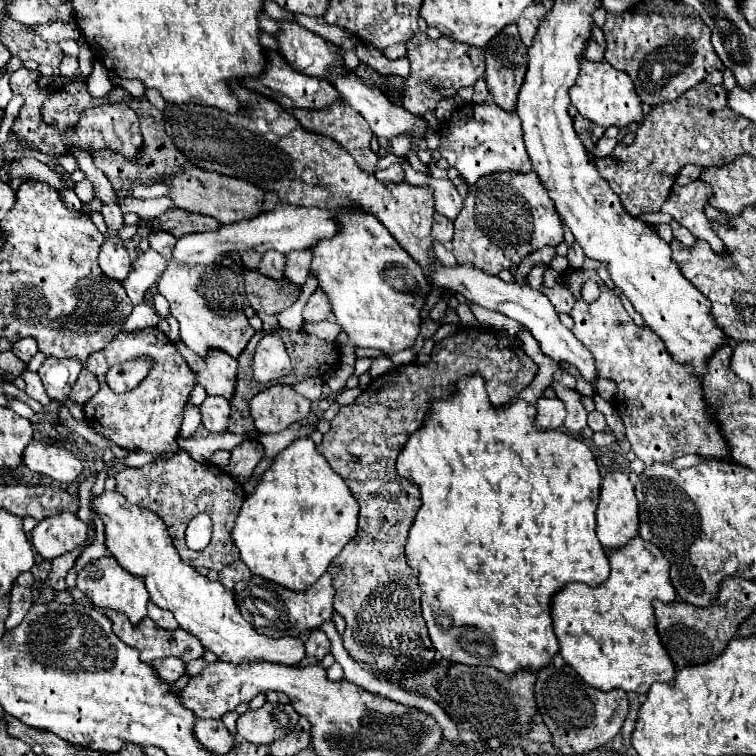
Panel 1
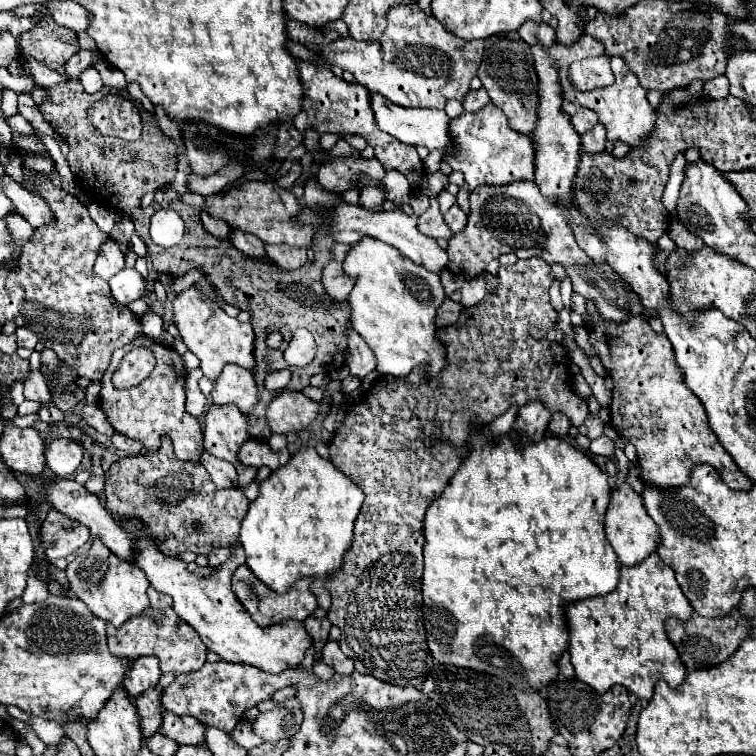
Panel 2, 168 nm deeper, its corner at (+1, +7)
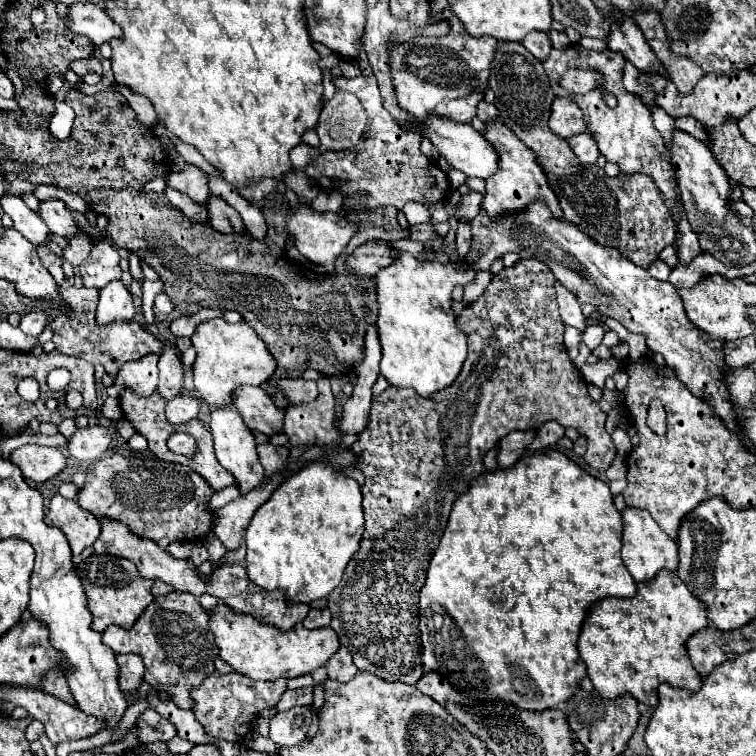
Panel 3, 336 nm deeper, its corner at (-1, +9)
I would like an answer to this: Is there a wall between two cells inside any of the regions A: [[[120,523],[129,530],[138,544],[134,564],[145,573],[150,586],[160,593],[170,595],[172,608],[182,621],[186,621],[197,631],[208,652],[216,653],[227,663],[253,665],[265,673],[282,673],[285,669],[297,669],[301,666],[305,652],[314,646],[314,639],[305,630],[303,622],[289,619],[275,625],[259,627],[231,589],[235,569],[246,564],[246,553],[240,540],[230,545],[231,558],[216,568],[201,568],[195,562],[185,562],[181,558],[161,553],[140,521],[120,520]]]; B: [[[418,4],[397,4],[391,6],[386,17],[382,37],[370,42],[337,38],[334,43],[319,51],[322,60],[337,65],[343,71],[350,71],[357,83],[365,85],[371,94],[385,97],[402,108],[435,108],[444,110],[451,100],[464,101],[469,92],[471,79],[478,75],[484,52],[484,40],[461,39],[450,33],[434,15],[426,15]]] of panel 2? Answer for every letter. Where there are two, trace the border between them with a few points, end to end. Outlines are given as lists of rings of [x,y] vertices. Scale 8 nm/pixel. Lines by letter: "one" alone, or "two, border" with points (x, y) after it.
A: one
B: one

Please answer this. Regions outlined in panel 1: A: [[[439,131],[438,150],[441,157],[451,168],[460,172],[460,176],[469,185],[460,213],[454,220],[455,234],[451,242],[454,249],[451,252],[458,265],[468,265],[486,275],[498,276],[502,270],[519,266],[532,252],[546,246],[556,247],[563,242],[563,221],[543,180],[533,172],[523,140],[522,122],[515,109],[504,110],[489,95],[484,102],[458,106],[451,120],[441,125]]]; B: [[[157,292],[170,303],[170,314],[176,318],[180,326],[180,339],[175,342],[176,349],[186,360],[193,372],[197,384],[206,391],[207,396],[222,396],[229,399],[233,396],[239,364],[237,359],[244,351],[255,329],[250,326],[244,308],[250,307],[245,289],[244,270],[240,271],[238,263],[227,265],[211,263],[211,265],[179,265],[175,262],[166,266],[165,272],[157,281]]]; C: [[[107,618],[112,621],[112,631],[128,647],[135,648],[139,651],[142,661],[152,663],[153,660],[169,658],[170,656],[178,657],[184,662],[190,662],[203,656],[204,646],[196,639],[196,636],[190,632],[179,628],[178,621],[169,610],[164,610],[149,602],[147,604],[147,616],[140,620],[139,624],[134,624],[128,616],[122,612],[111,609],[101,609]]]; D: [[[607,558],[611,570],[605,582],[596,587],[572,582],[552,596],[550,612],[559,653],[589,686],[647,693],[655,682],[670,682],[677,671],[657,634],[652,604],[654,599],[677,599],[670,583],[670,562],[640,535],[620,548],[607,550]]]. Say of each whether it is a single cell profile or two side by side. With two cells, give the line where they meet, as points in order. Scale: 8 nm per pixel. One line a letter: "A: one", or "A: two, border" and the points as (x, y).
A: two, border (532, 171), (520, 172), (508, 169), (493, 171), (482, 175), (469, 185)
B: two, border (180, 339), (200, 355), (203, 355), (210, 347), (218, 347), (236, 359)
C: two, border (147, 615), (163, 629), (178, 627)
D: one

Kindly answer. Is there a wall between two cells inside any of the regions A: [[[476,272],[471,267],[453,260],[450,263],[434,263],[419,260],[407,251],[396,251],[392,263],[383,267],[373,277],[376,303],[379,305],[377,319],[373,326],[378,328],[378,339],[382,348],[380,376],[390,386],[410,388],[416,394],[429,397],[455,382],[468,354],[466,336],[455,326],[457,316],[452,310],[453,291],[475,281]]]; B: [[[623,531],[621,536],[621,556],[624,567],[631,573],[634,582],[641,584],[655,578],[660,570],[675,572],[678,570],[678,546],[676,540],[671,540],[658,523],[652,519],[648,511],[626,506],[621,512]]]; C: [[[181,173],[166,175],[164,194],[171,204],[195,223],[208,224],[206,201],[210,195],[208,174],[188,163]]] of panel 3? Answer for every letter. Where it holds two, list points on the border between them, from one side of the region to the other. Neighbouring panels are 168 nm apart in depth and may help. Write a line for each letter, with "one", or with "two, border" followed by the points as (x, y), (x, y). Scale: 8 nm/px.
A: one
B: one
C: two, border (167, 186), (185, 192), (197, 202), (205, 204)

